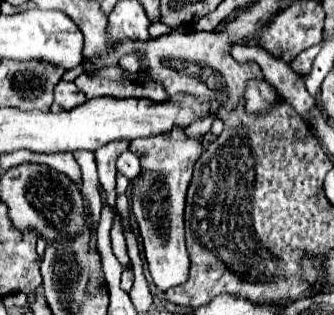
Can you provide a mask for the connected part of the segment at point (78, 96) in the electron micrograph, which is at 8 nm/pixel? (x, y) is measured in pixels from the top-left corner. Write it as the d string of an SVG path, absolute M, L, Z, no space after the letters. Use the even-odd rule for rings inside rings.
M60 80L58 86L54 88L54 102L60 104L64 110L70 110L70 108L86 102L86 96L78 90L78 86L74 82Z

